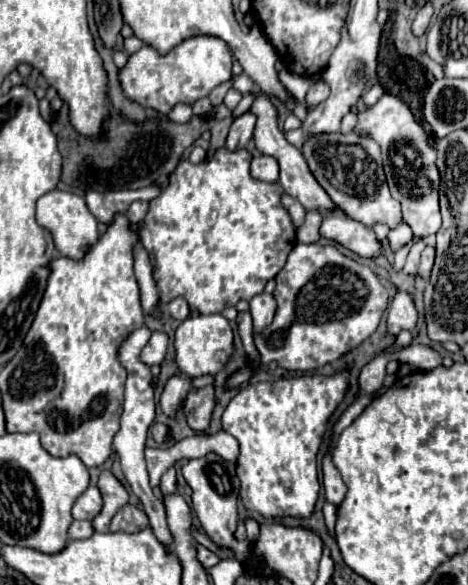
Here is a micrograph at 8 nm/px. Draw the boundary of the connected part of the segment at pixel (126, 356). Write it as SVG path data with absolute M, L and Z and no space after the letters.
M141 325L133 333L129 333L129 337L121 343L121 349L119 349L119 355L117 355L121 365L127 369L127 383L125 383L125 405L123 405L125 411L123 411L123 417L121 417L121 429L117 431L117 435L113 439L113 449L117 451L117 455L121 459L121 469L123 469L123 475L127 479L127 483L131 485L131 489L139 497L145 513L149 515L149 523L151 523L151 529L153 529L155 537L165 547L173 549L173 535L169 533L169 527L167 527L165 505L163 505L161 499L157 499L153 495L153 489L149 485L149 473L147 473L147 467L145 467L145 457L143 457L147 429L149 429L149 425L153 423L153 417L155 417L155 399L153 399L153 387L151 387L153 375L151 375L149 365L141 363L141 359L139 359L139 353L145 347L145 343L149 341L149 337L151 337L151 329Z

